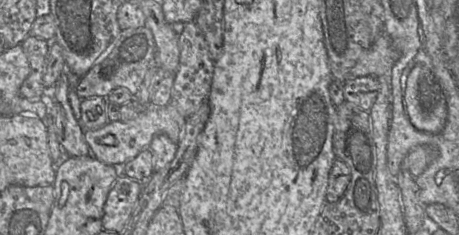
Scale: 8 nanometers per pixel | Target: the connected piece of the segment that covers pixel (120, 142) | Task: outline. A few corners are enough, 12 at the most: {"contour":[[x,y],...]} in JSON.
{"contour":[[169,103],[129,121],[85,130],[91,155],[121,167],[166,134],[179,142],[186,118]]}

